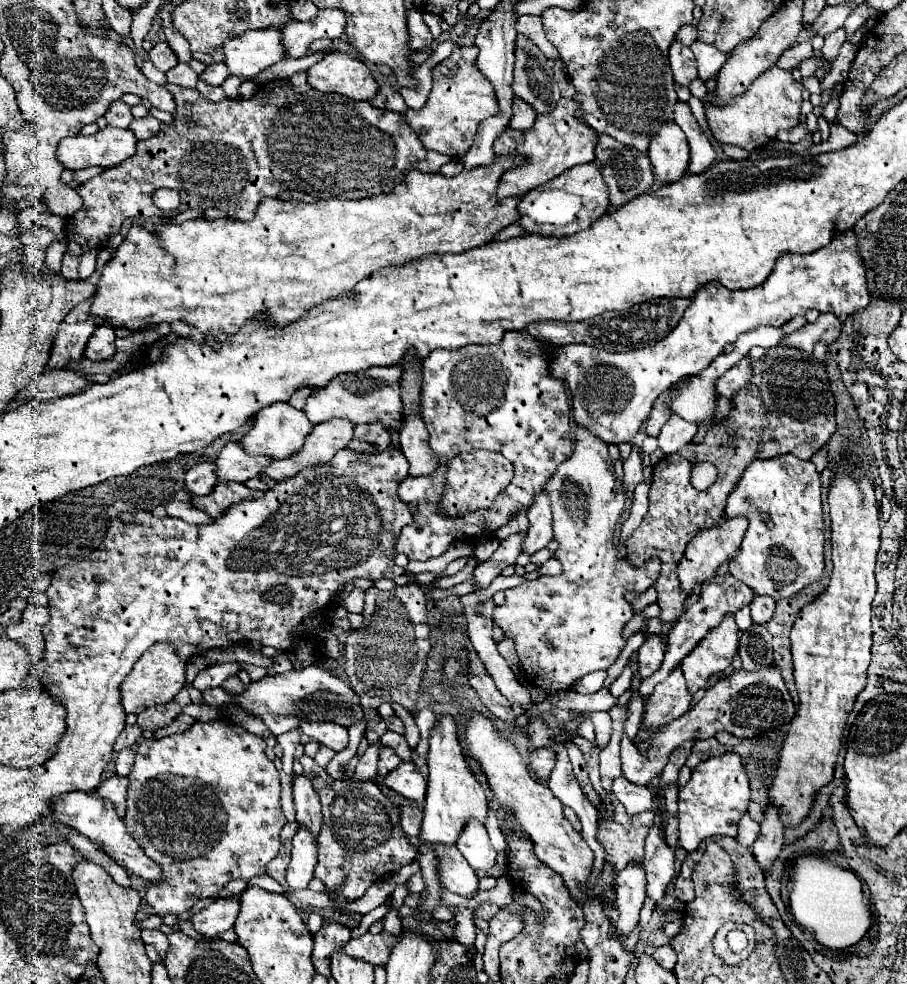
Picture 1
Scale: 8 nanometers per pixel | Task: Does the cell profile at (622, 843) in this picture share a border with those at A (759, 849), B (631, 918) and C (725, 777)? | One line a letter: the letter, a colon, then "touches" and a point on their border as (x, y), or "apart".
A: apart
B: touches (628, 865)
C: apart

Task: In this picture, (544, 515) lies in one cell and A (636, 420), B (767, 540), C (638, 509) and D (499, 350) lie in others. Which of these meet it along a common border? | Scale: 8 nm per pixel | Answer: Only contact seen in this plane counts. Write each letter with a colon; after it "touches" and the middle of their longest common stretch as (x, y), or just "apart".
A: apart
B: apart
C: apart
D: touches (535, 501)

